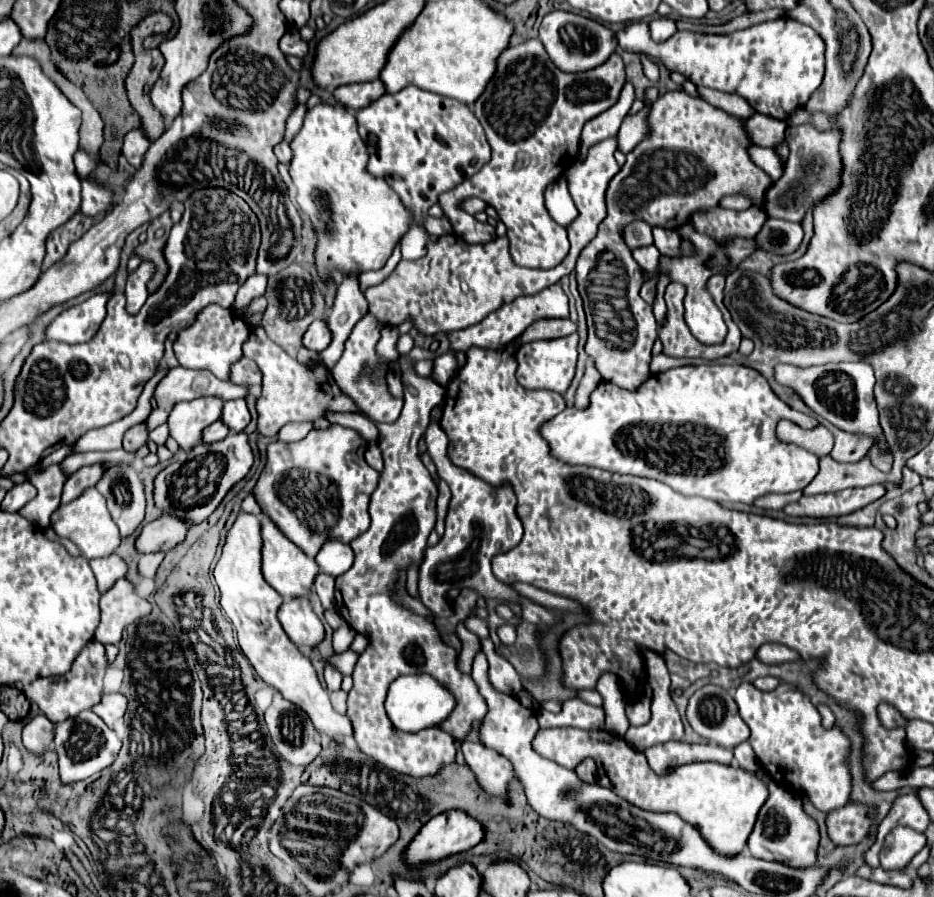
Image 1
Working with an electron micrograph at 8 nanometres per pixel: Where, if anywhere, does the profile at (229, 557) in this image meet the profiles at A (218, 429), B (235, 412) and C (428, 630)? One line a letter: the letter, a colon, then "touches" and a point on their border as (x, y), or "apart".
A: apart
B: apart
C: touches (350, 723)

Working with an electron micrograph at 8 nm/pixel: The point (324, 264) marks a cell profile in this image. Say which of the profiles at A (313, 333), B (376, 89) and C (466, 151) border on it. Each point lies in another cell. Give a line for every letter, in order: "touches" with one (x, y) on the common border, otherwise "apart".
A: apart
B: touches (349, 108)
C: touches (381, 176)

